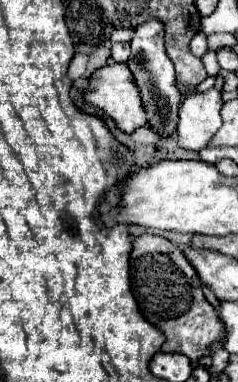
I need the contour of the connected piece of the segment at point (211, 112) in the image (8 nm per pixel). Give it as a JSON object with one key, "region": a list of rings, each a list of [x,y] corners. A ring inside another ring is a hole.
{"region":[[[216,88],[190,92],[180,104],[180,122],[176,132],[178,144],[186,150],[206,148],[210,138],[220,128],[222,106],[222,94]]]}

